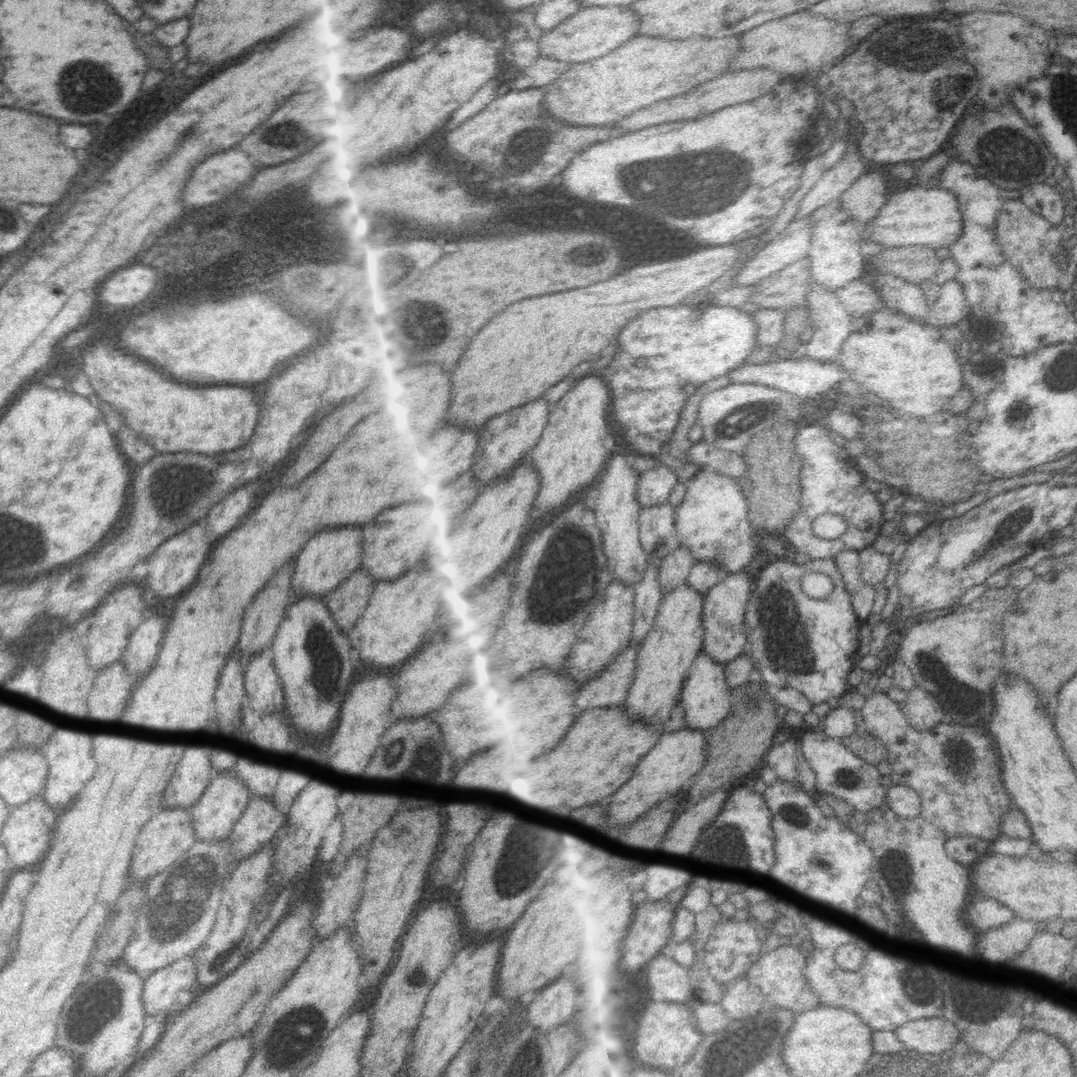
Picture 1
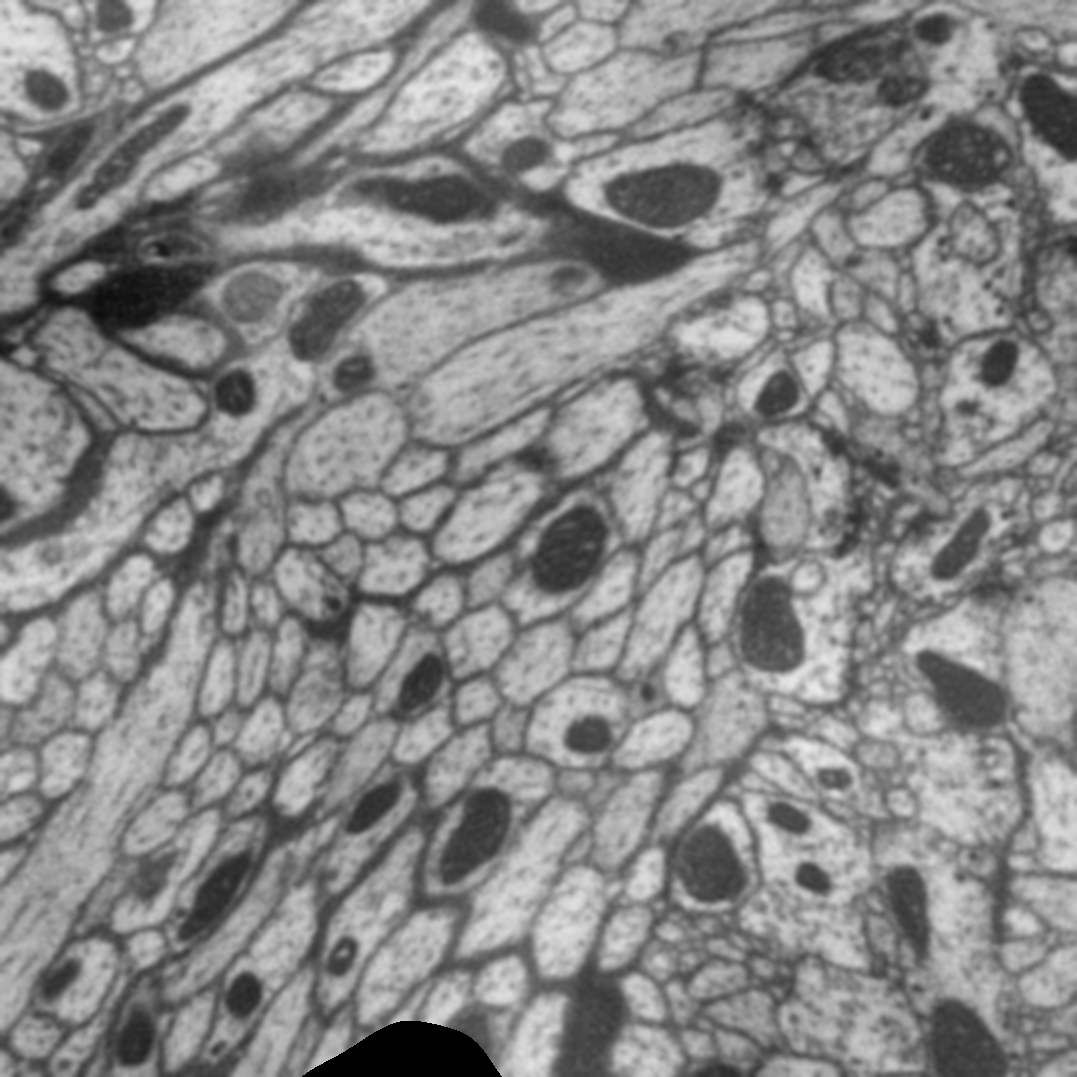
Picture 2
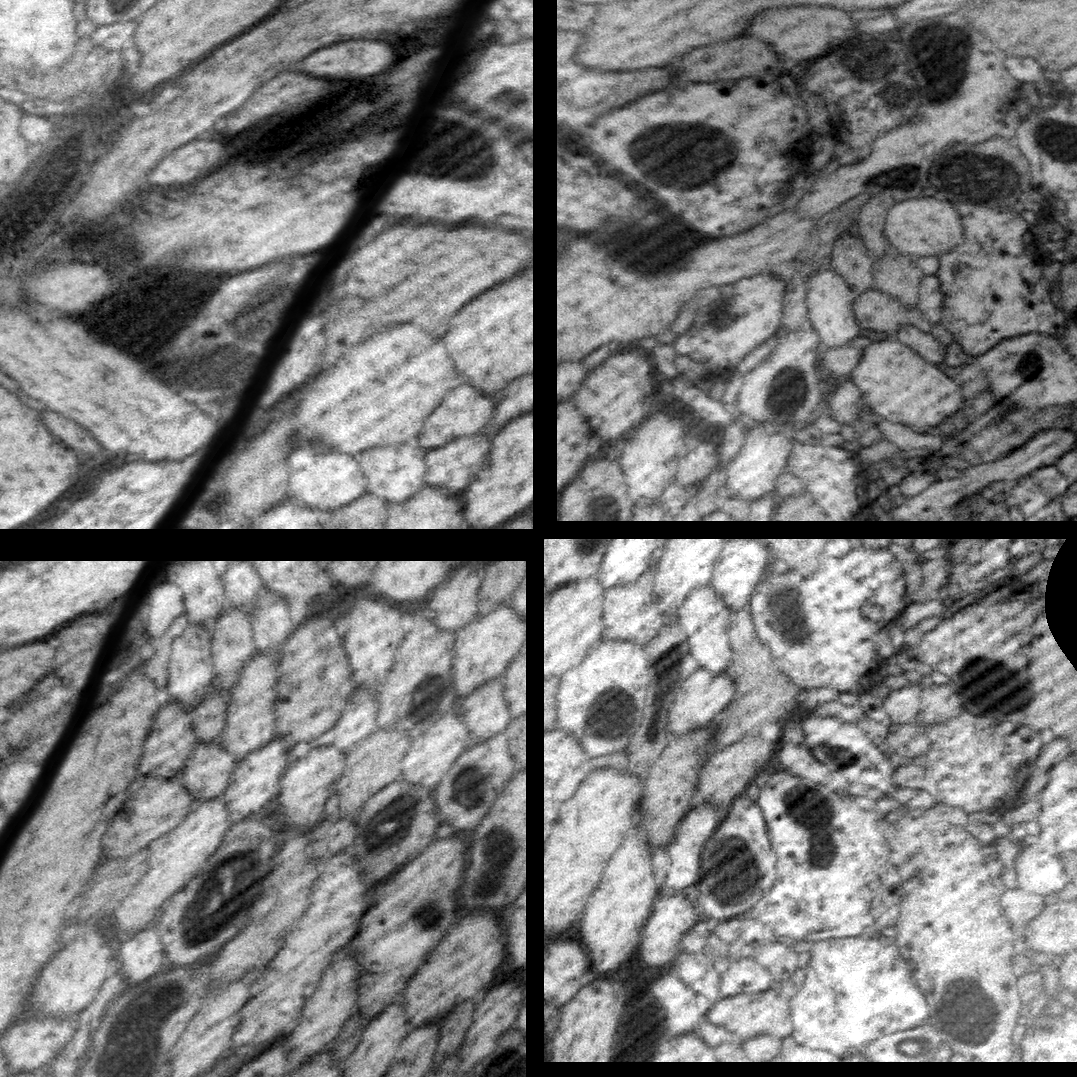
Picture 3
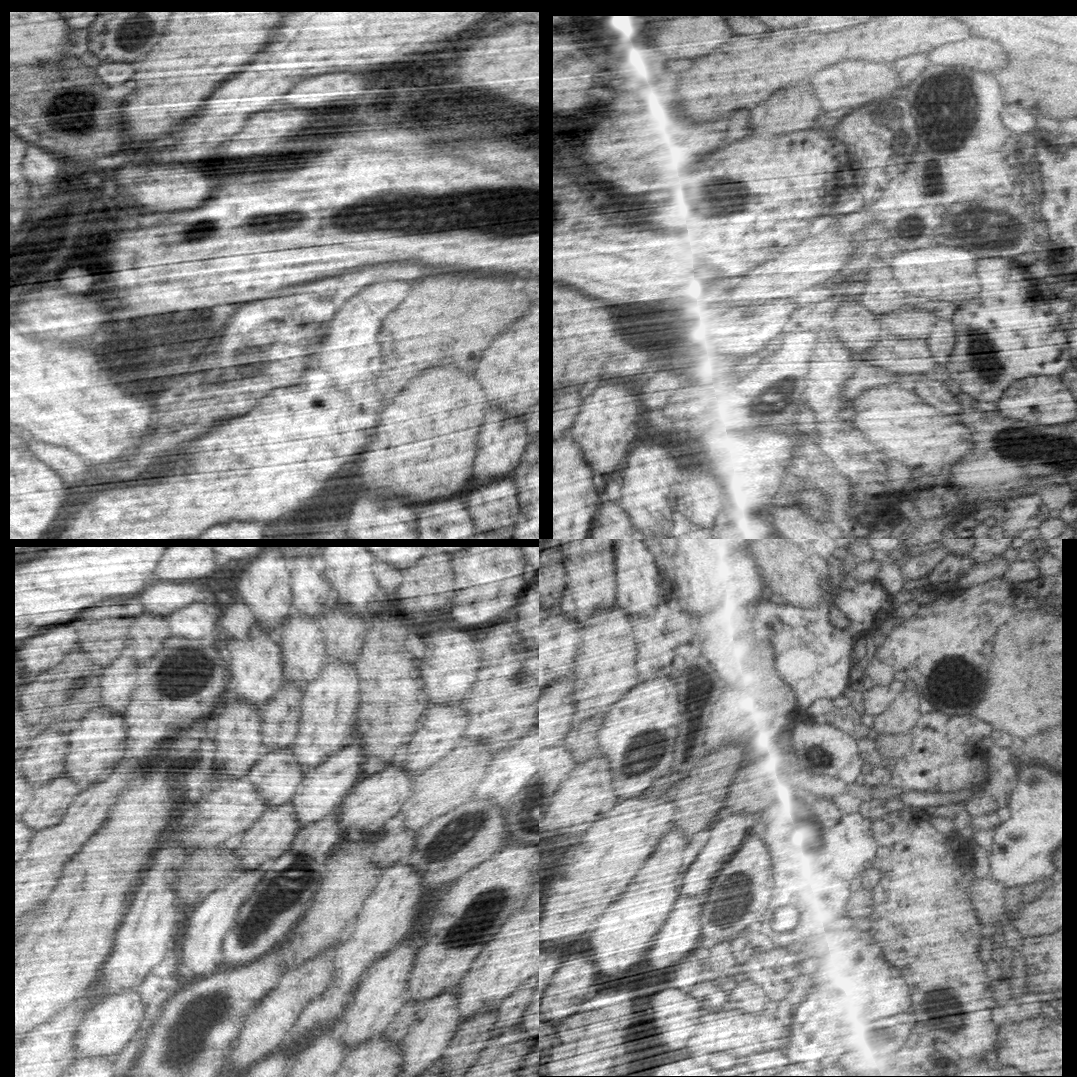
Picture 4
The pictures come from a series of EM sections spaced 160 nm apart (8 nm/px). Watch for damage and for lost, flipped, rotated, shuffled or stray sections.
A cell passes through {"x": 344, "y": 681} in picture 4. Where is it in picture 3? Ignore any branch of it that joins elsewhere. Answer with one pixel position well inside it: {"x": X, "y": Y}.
{"x": 251, "y": 719}

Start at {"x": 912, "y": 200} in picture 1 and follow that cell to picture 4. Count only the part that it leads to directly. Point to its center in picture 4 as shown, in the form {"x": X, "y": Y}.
{"x": 947, "y": 274}

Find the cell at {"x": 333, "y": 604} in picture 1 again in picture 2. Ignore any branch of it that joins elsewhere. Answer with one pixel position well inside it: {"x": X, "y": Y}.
{"x": 343, "y": 559}

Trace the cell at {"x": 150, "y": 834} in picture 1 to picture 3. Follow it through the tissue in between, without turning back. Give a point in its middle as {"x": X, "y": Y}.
{"x": 150, "y": 813}

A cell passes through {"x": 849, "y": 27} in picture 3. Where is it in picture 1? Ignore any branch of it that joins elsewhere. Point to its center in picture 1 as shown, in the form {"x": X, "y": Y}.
{"x": 801, "y": 45}

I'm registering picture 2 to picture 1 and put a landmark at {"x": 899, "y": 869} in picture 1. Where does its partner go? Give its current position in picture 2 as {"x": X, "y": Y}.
{"x": 903, "y": 871}

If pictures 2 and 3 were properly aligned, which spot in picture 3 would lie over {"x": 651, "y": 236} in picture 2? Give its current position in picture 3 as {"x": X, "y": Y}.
{"x": 660, "y": 208}

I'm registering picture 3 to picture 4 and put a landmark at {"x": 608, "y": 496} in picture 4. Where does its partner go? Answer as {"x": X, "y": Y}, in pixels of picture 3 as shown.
{"x": 615, "y": 436}

